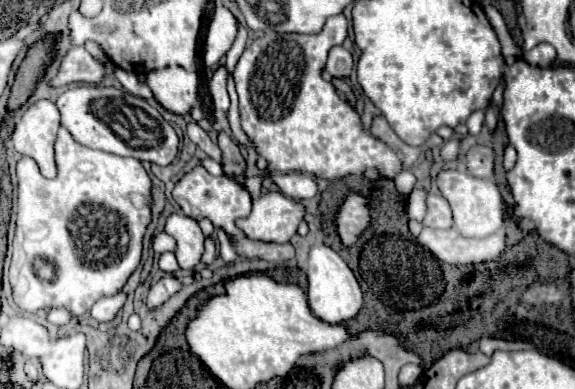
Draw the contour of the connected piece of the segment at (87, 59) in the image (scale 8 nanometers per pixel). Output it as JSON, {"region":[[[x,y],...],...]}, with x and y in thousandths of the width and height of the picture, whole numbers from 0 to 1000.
{"region":[[[129,118],[111,144],[101,190],[90,201],[90,226],[108,226],[125,211],[150,211],[150,216],[170,216],[184,190],[184,175],[167,159],[146,118]]]}

